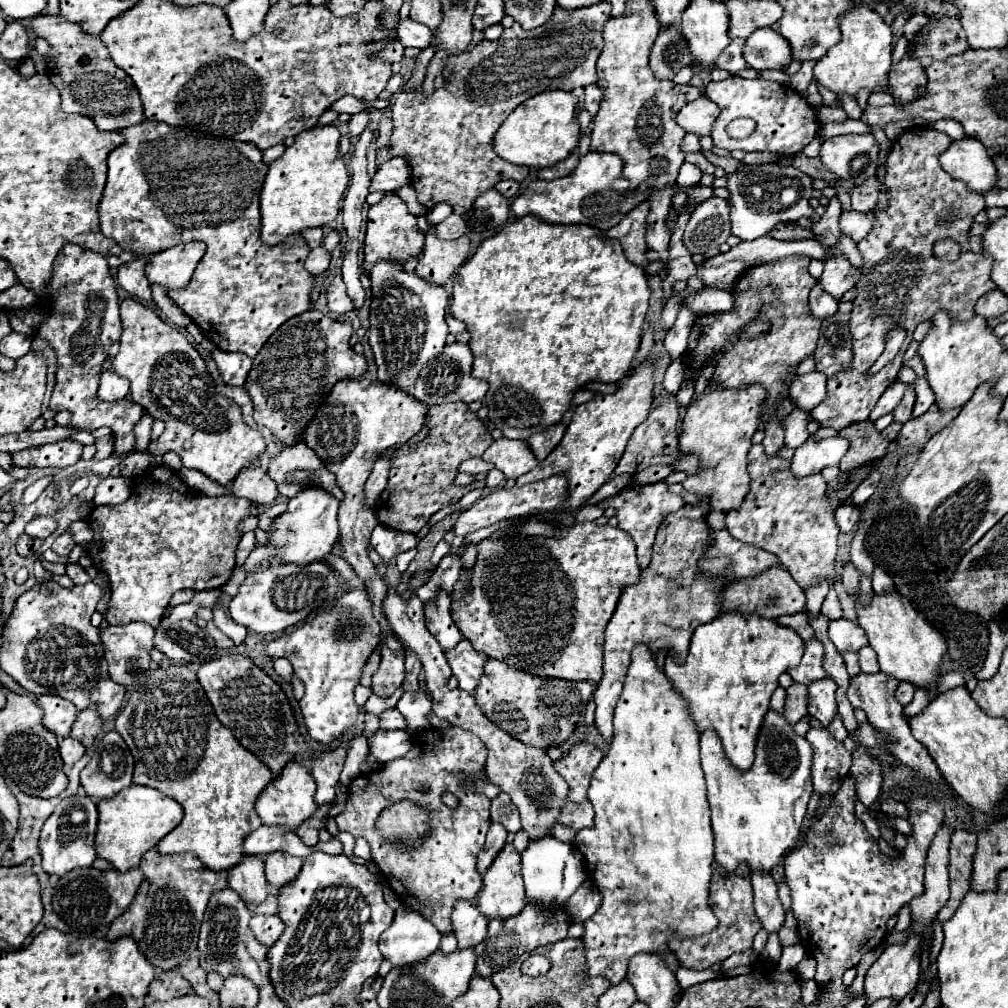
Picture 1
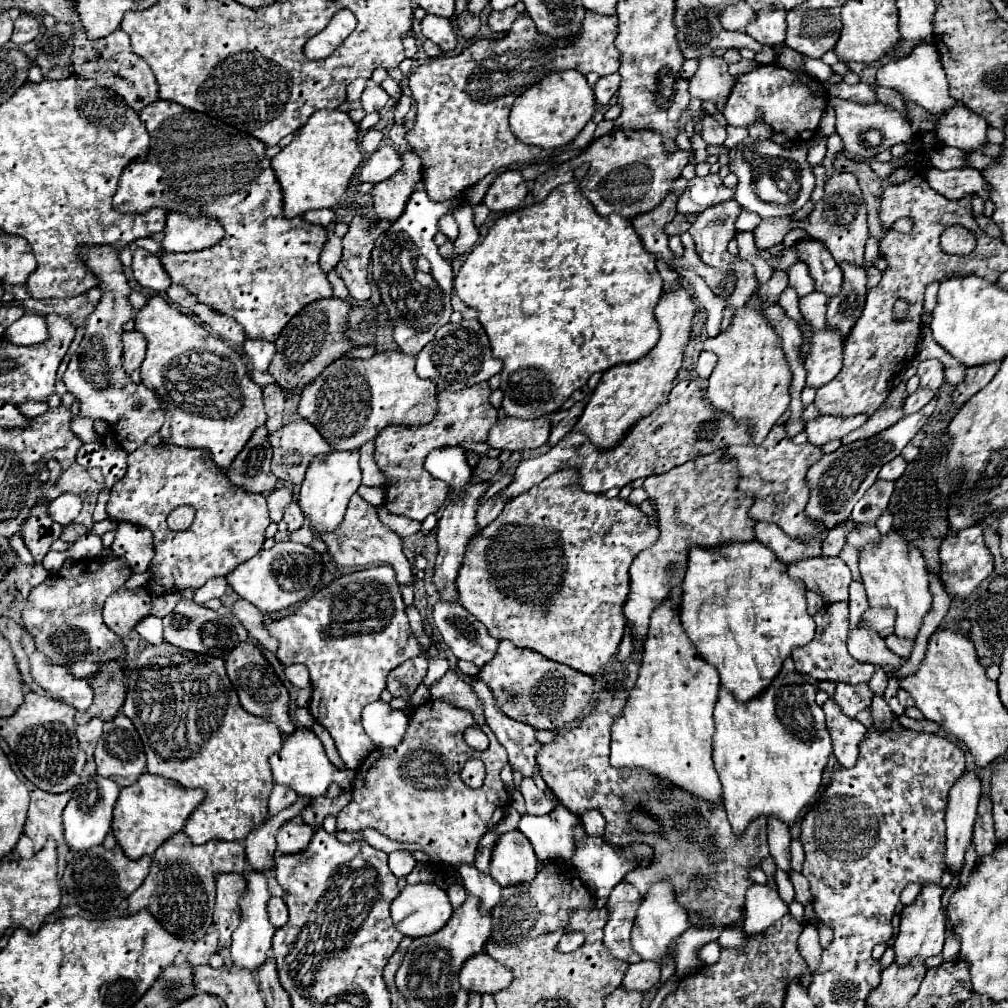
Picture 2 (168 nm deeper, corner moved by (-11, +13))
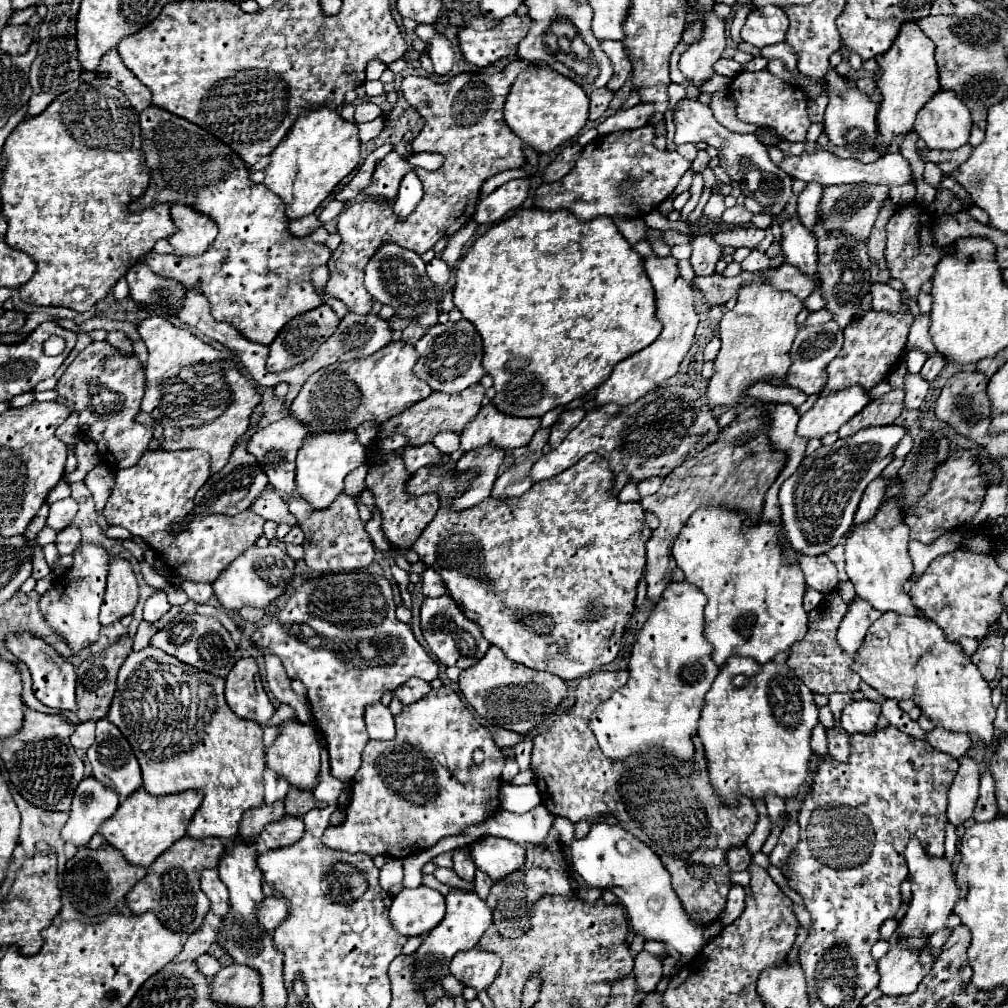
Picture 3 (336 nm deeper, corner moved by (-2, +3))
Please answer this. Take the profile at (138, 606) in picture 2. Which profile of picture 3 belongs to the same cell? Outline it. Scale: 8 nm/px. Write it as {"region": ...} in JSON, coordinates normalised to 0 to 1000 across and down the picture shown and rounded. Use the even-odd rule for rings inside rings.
{"region":[[[109,554],[107,583],[99,603],[99,619],[107,621],[133,607],[137,599],[137,577],[123,554]]]}

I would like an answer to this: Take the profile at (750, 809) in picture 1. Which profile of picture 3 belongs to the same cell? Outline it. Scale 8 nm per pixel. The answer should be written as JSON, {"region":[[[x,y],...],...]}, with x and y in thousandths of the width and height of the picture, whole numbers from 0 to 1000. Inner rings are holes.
{"region":[[[726,651],[710,671],[706,683],[700,688],[700,698],[696,702],[694,718],[692,718],[692,732],[696,734],[700,746],[700,758],[706,782],[716,798],[722,802],[732,800],[732,794],[744,792],[758,794],[762,788],[770,788],[776,794],[788,792],[798,776],[804,772],[804,728],[812,718],[812,700],[808,698],[808,688],[796,679],[796,675],[780,661],[762,657],[758,661],[750,659],[744,653]],[[730,669],[740,669],[742,679],[738,683],[728,683],[724,675]]]}

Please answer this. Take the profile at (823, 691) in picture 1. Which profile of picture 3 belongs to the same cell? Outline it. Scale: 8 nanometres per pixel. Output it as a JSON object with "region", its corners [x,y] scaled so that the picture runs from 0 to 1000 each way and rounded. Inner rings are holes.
{"region":[[[847,694],[837,700],[833,716],[835,722],[841,728],[847,726],[867,726],[869,724],[869,714],[873,710],[873,698],[865,694]]]}

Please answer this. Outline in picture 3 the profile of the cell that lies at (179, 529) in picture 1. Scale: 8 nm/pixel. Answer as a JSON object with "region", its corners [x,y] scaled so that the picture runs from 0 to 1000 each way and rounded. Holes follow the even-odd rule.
{"region":[[[145,446],[133,462],[115,466],[113,486],[105,498],[103,512],[111,522],[121,522],[143,534],[169,569],[177,569],[181,575],[212,579],[220,565],[260,532],[262,514],[246,504],[234,512],[208,510],[192,512],[192,516],[185,518],[185,512],[192,506],[192,492],[206,474],[208,452],[202,446]],[[171,518],[185,518],[185,526],[179,532],[169,532],[167,522]]]}

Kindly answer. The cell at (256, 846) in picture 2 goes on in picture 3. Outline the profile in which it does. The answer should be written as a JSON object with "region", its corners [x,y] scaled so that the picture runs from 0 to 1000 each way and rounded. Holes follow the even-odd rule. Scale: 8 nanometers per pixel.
{"region":[[[274,796],[272,800],[264,800],[260,798],[258,802],[252,802],[252,804],[246,804],[238,815],[238,833],[240,835],[246,835],[250,837],[262,823],[262,819],[266,815],[274,815],[274,813],[280,813],[282,812],[282,798],[280,796]]]}

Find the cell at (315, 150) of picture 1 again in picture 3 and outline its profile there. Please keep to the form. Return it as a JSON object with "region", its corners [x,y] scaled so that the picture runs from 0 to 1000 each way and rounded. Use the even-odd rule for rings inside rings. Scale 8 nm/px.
{"region":[[[325,107],[310,109],[296,117],[280,143],[276,143],[268,153],[262,185],[280,196],[284,214],[288,218],[302,216],[323,198],[333,183],[343,177],[355,165],[355,161],[357,141],[353,123],[339,119],[335,111]]]}

